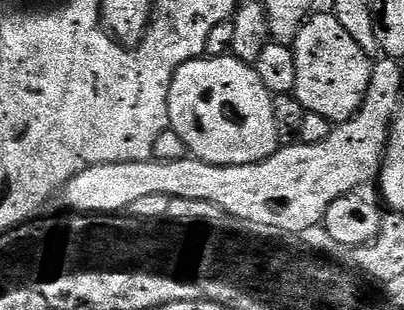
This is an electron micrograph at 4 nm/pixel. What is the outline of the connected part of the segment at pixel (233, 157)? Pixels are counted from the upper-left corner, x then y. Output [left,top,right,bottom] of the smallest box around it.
[169,54,281,166]

